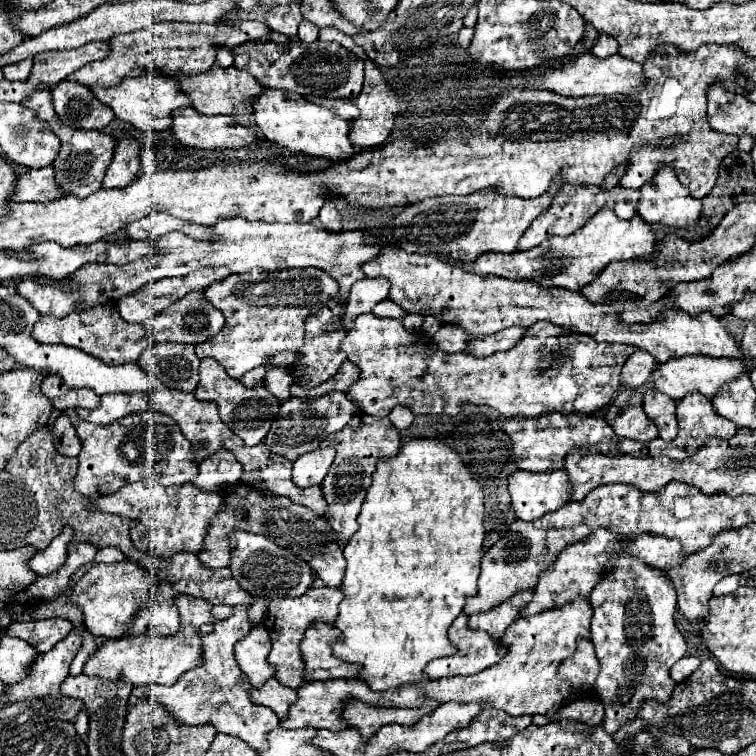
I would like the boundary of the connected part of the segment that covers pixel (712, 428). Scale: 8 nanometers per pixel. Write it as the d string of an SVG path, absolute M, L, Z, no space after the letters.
M692 392L686 394L678 406L676 406L676 418L678 418L678 436L672 442L664 442L662 438L656 438L648 444L648 454L650 456L670 456L674 460L684 460L690 454L696 454L702 446L706 446L706 442L710 438L732 438L736 434L736 424L722 418L720 414L714 412L712 402L708 398L704 398L704 394L700 392Z

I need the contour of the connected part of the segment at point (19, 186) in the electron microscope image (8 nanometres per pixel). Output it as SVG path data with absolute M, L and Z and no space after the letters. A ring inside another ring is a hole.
M38 168L18 176L16 182L16 202L52 202L60 200L64 190L54 182L54 168Z

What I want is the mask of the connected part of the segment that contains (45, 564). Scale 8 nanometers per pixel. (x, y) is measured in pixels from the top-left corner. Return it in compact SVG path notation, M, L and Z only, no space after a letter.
M64 528L64 532L60 536L56 536L56 540L50 542L50 548L46 552L36 552L30 562L28 568L38 574L38 576L48 576L56 570L60 570L60 566L64 566L66 562L66 546L70 542L70 528Z

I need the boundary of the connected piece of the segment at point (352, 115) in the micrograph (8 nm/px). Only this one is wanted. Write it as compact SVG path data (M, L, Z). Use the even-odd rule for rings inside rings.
M338 100L336 104L334 104L334 108L332 108L336 114L340 114L342 118L346 118L346 120L356 120L358 116L360 116L360 110L352 104L352 102L348 102L348 100Z

